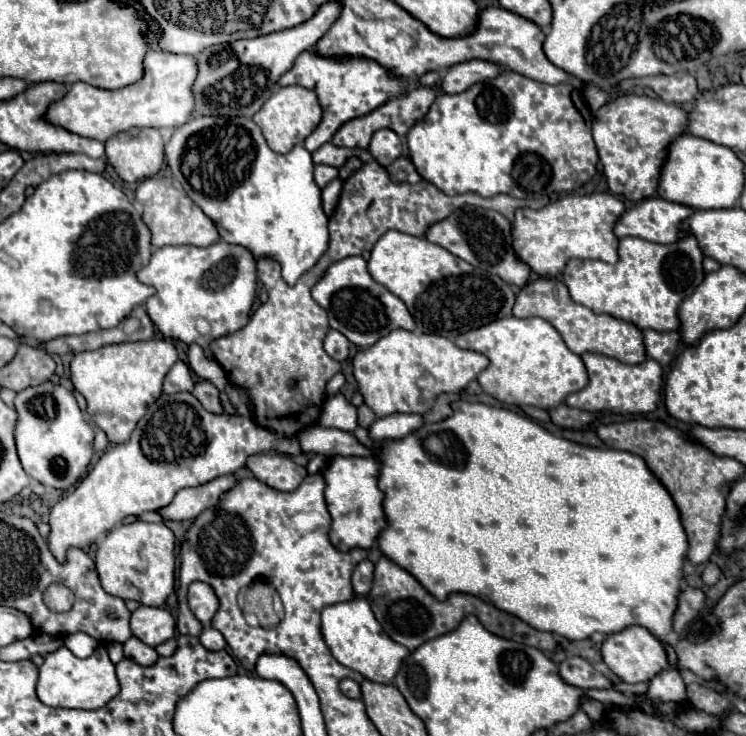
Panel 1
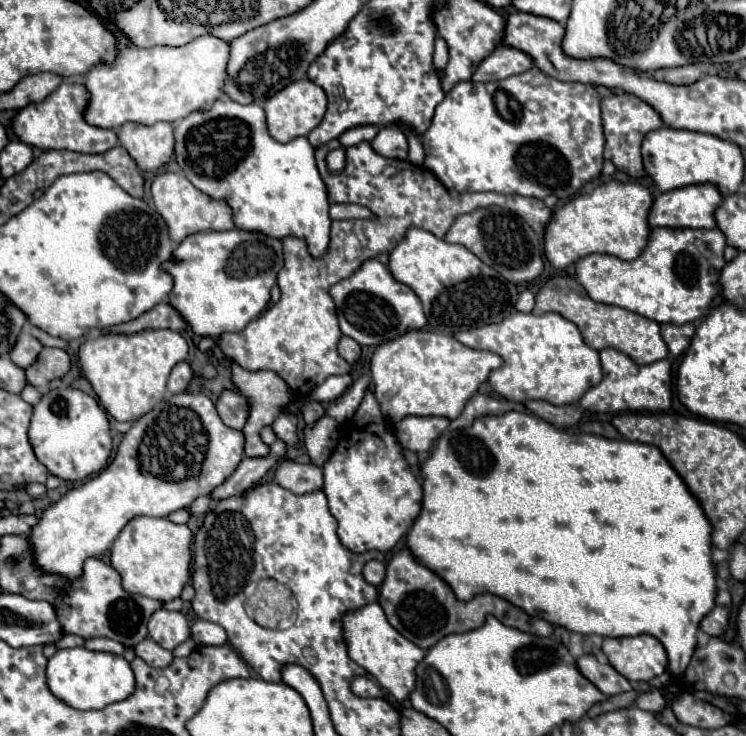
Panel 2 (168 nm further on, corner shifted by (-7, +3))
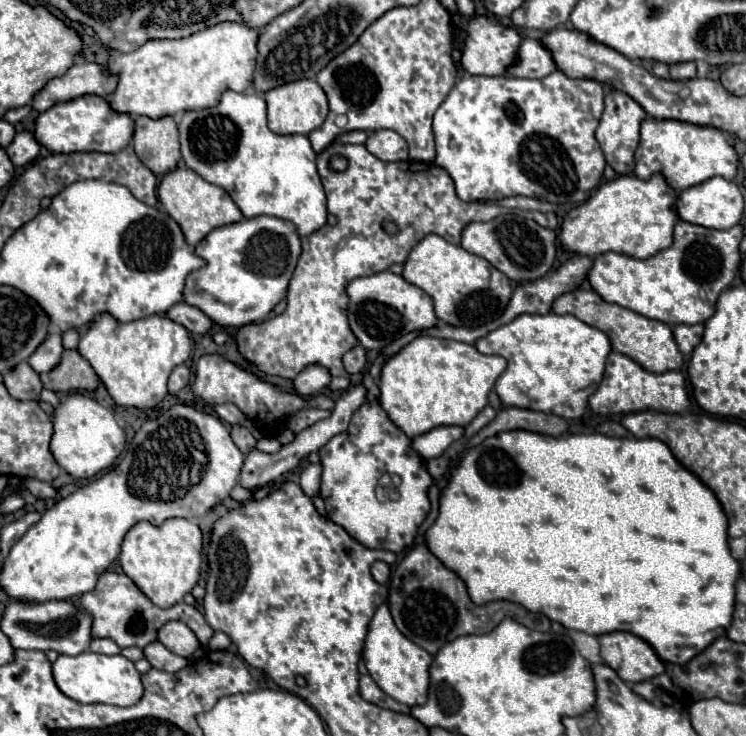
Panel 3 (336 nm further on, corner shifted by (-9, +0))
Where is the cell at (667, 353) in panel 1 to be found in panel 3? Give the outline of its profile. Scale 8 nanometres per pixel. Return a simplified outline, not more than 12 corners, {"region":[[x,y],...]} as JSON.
{"region":[[703,323],[675,325],[679,351],[689,357],[703,339]]}

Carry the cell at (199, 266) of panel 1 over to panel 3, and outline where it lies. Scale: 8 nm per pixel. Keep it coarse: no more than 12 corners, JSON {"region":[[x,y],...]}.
{"region":[[291,221],[213,229],[185,301],[221,327],[263,321],[301,255]]}

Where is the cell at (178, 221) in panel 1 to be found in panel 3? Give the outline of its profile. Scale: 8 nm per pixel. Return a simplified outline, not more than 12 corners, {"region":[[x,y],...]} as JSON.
{"region":[[187,167],[167,173],[161,205],[195,247],[243,219],[231,195]]}

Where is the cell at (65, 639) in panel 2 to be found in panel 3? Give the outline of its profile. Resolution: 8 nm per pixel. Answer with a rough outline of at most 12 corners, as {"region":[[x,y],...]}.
{"region":[[93,639],[91,651],[117,655],[121,647],[111,639]]}

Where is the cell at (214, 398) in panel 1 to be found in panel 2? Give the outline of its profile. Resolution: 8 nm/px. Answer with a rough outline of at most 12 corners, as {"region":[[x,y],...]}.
{"region":[[233,390],[217,398],[221,420],[241,430],[245,426],[247,400]]}

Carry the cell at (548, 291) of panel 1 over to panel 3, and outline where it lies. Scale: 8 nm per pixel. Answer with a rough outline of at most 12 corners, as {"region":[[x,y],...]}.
{"region":[[593,289],[561,295],[571,313],[609,335],[613,351],[651,373],[679,371],[671,325],[607,303]]}

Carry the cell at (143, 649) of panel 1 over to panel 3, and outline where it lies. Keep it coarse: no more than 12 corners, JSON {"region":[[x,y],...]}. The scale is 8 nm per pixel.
{"region":[[159,641],[149,643],[145,659],[151,667],[177,673],[189,665]]}

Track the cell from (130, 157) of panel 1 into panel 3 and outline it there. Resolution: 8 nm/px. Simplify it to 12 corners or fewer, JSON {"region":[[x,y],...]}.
{"region":[[135,115],[131,143],[155,175],[181,159],[179,131],[171,115]]}

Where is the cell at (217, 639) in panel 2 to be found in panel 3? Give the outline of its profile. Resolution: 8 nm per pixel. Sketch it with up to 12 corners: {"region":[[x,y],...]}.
{"region":[[105,571],[75,599],[93,637],[145,647],[167,621],[183,621],[203,647],[213,635],[187,603],[153,605],[123,573]]}

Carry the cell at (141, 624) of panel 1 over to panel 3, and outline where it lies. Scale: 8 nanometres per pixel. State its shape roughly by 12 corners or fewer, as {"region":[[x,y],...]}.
{"region":[[169,621],[159,641],[179,657],[191,657],[201,645],[181,621]]}

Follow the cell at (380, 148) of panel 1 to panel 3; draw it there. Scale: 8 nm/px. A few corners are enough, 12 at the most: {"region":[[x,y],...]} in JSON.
{"region":[[375,131],[365,147],[381,161],[405,161],[407,143],[395,131]]}

